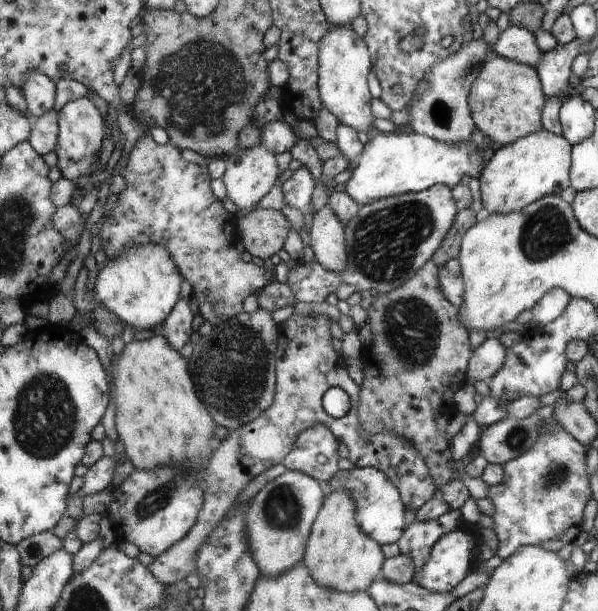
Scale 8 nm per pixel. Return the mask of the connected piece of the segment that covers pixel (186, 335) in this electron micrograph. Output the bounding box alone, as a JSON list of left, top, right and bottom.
[162,299,194,349]

